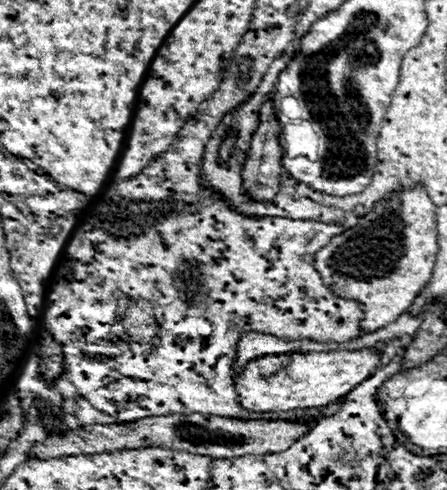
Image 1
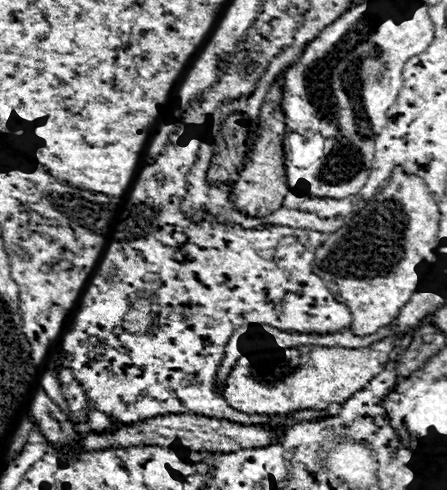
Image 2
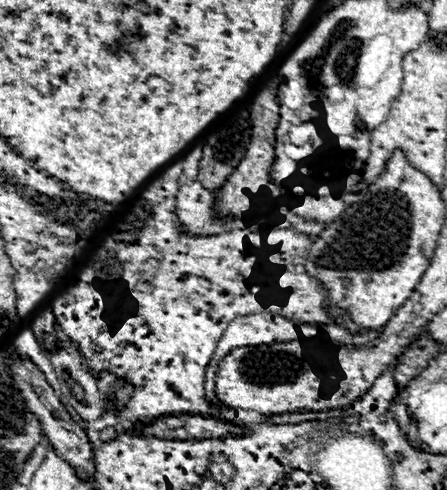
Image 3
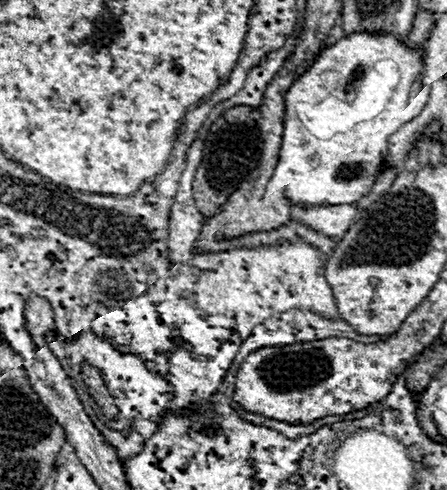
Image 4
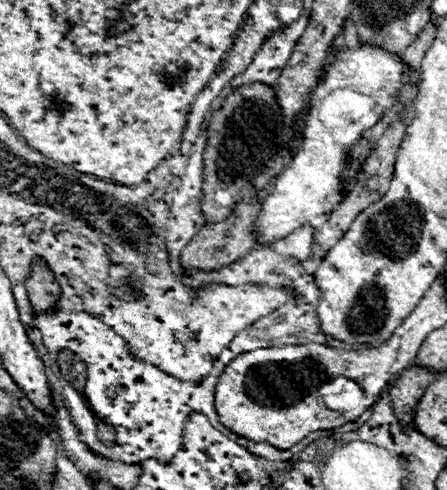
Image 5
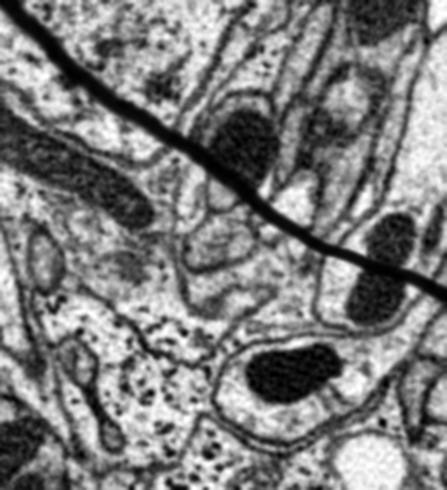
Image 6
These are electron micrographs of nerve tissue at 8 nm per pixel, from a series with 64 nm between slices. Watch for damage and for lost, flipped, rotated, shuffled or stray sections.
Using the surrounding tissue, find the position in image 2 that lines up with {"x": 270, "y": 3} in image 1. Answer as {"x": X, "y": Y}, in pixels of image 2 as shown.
{"x": 276, "y": 7}

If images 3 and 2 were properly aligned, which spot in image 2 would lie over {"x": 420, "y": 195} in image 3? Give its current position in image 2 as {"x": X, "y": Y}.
{"x": 420, "y": 198}

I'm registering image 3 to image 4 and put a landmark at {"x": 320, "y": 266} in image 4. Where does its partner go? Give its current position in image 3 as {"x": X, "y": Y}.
{"x": 298, "y": 264}

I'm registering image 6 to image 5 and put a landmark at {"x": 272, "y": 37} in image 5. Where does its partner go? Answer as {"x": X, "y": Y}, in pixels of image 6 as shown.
{"x": 264, "y": 50}

